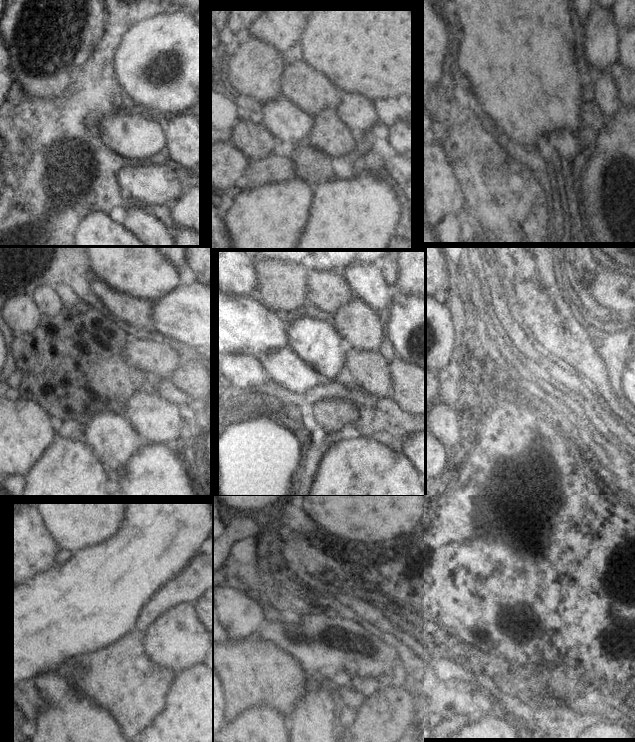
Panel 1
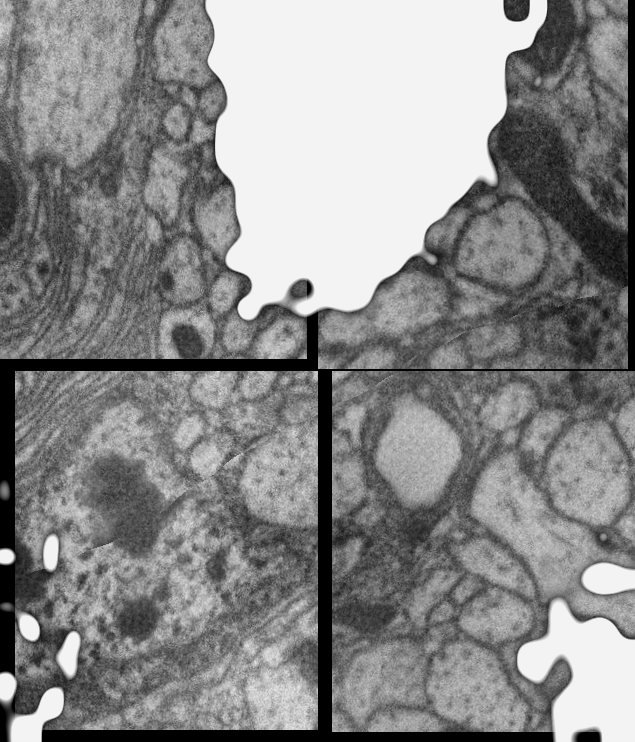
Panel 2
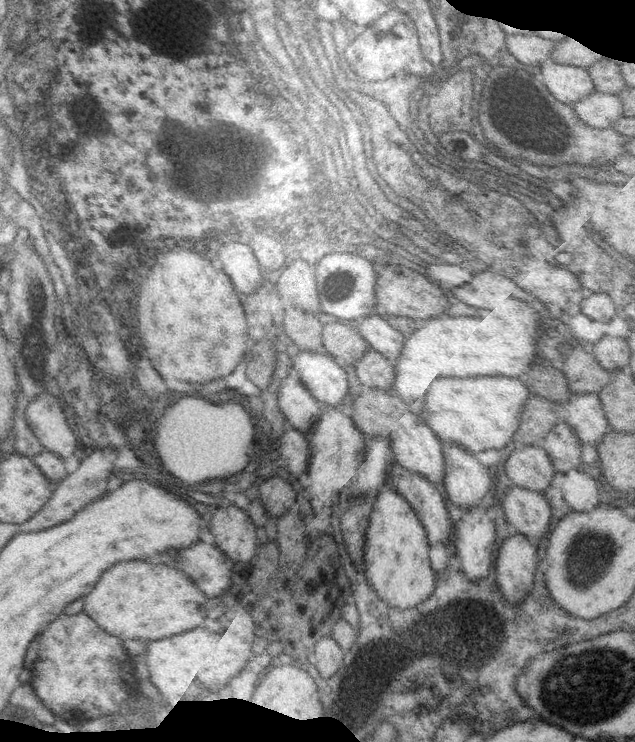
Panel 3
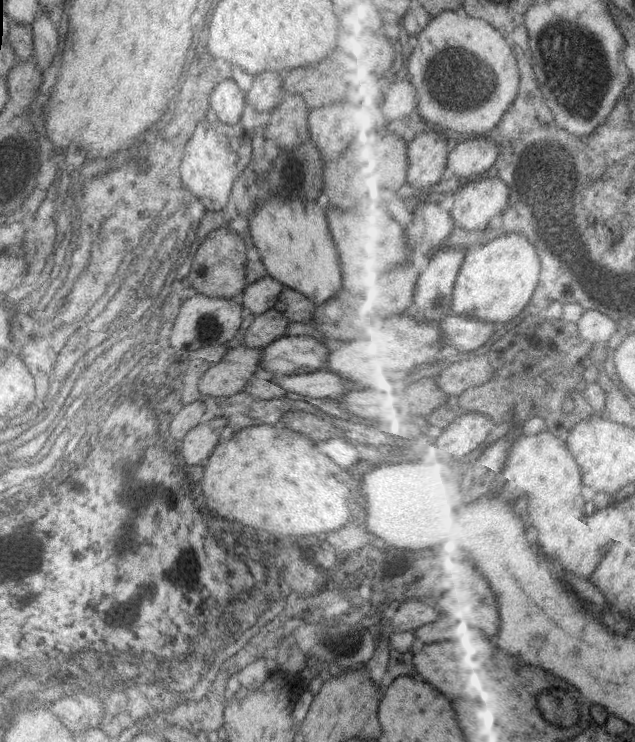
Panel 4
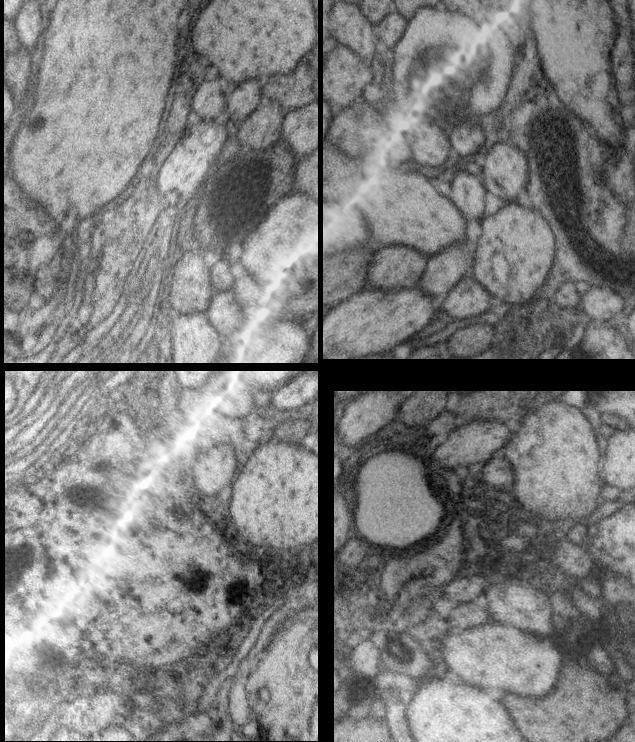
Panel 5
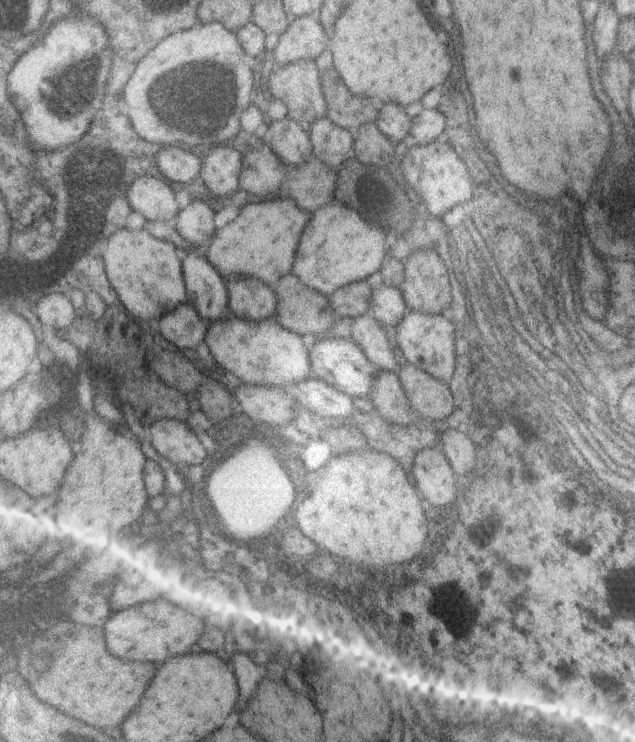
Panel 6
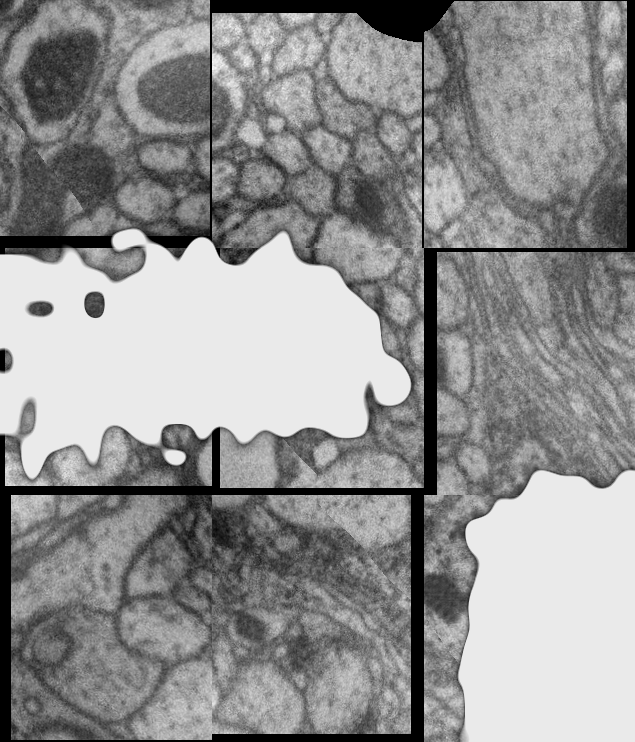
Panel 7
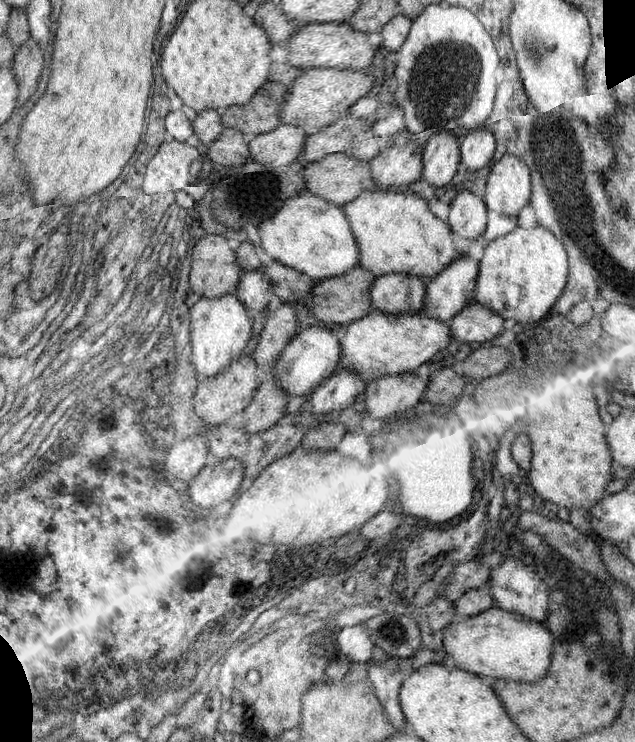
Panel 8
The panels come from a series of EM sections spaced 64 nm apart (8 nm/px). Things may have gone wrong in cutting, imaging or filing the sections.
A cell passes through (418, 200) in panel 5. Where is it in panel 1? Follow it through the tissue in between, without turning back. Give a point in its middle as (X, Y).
(263, 226)

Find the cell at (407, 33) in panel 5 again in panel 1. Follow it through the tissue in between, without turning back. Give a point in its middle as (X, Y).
(162, 63)

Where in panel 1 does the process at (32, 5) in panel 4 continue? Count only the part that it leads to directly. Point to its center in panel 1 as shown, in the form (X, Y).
(633, 50)

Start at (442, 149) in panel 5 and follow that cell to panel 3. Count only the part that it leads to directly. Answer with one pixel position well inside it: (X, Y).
(528, 511)

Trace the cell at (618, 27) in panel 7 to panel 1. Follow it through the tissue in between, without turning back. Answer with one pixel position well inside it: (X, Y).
(601, 35)

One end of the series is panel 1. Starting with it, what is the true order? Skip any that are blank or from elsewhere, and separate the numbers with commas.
1, 3, 2, 4, 7, 6, 8, 5

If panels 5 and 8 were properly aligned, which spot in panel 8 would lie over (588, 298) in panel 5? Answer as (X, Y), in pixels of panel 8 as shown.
(605, 315)

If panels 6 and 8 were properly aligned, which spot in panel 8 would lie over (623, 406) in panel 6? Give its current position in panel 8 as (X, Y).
(1, 394)

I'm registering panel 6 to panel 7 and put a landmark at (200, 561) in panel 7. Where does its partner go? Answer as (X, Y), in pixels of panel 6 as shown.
(210, 573)

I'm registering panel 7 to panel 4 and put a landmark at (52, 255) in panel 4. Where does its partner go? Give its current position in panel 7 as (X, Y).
(585, 306)

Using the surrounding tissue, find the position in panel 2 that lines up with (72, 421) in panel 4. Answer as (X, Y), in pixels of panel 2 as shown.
(58, 415)

